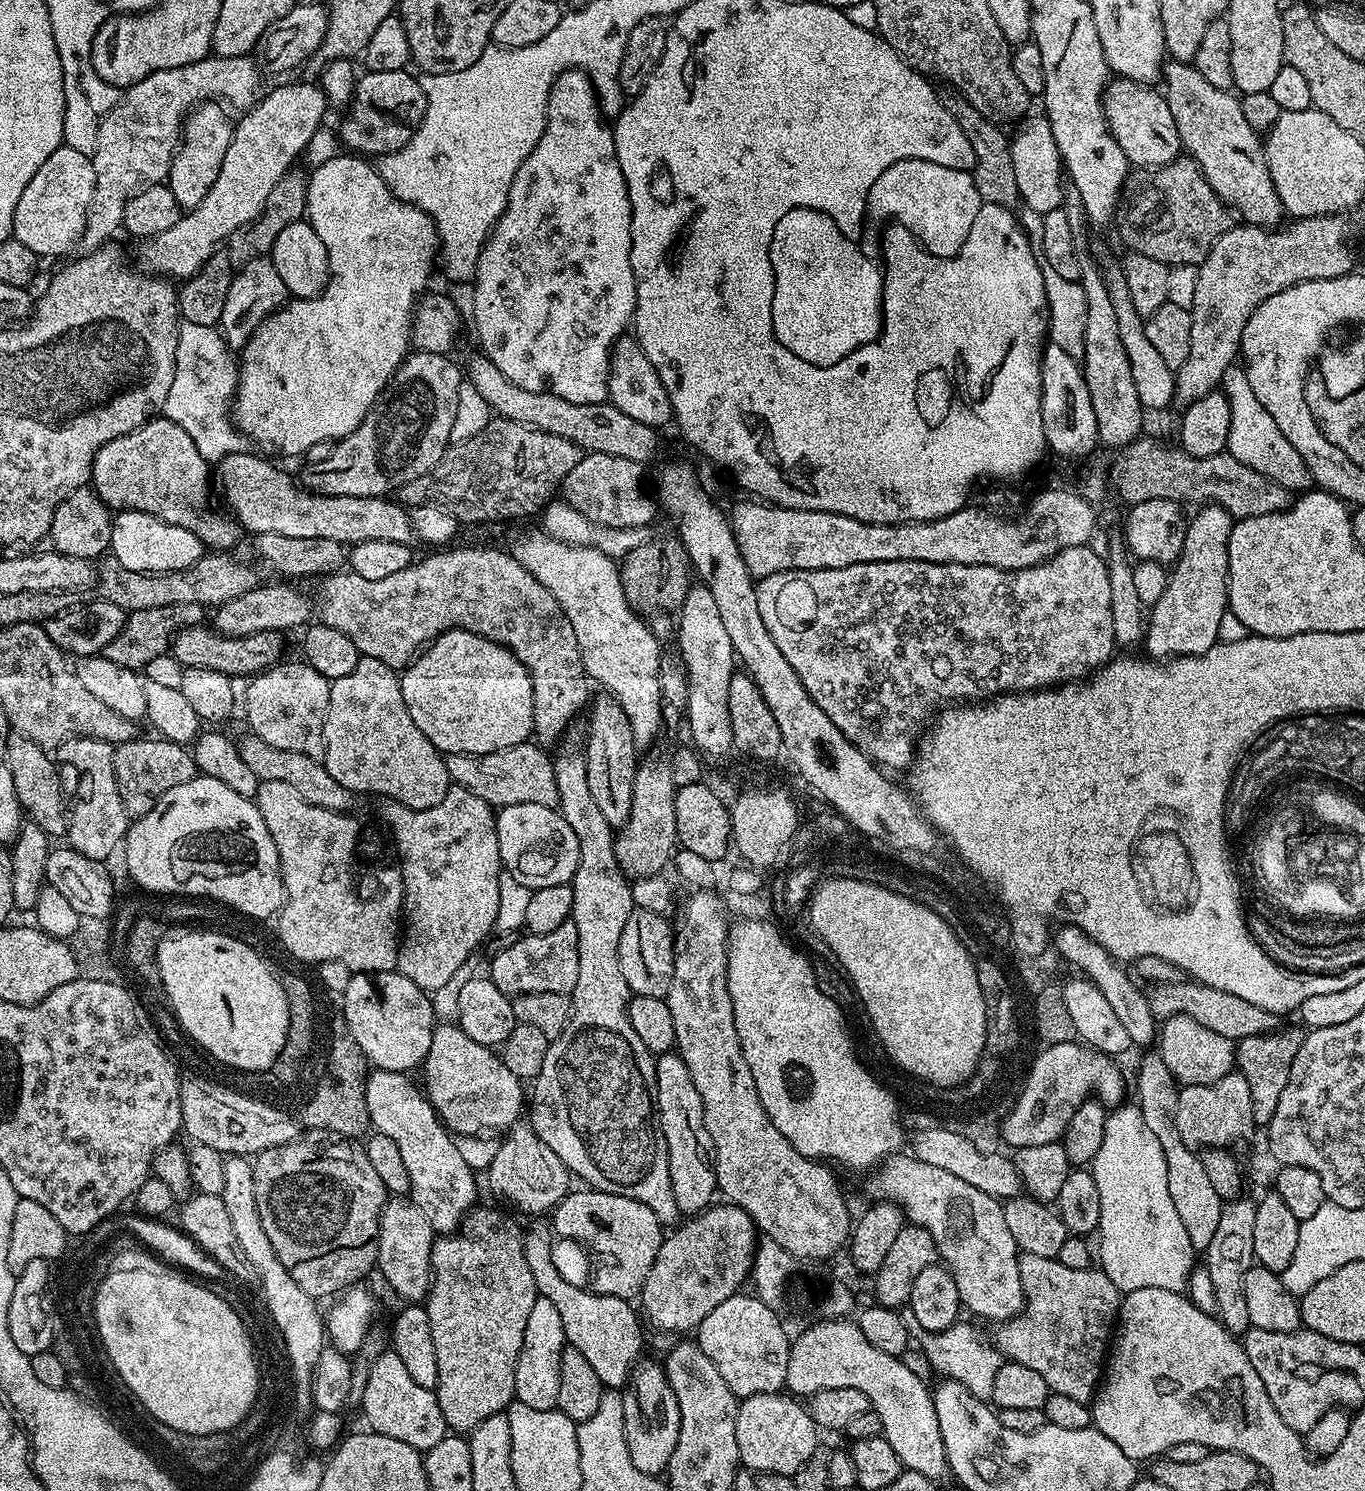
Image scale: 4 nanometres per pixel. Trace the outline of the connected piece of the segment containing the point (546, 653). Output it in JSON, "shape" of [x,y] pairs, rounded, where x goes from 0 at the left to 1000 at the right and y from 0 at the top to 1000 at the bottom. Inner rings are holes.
{"shape":[[[333,367],[317,370],[319,370],[317,373],[311,376],[305,375],[297,380],[297,382],[292,382],[292,385],[285,385],[284,388],[272,389],[257,382],[250,382],[237,387],[234,405],[233,402],[234,418],[245,420],[245,423],[251,423],[251,425],[259,431],[264,440],[277,441],[277,444],[283,444],[283,447],[291,449],[298,448],[308,435],[330,421],[338,421],[361,429],[363,432],[369,433],[378,439],[379,444],[385,447],[388,452],[391,471],[390,490],[396,500],[402,500],[415,490],[416,485],[432,468],[432,457],[426,447],[426,439],[423,436],[423,428],[421,428],[421,420],[418,420],[418,414],[415,414],[412,406],[409,406],[406,398],[403,398],[403,396],[400,396],[400,393],[397,393],[397,390],[394,390],[394,388],[391,388],[391,385],[383,381],[370,368],[368,370],[366,368]]]}

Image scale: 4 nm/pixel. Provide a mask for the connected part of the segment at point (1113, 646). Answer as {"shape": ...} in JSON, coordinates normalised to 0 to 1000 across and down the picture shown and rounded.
{"shape":[[[797,365],[784,366],[781,369],[772,372],[769,375],[764,376],[762,378],[758,378],[749,382],[734,382],[728,380],[716,380],[716,378],[688,378],[687,377],[659,376],[658,377],[634,377],[634,378],[626,378],[626,380],[600,381],[599,382],[590,382],[590,384],[571,384],[570,385],[556,387],[554,392],[554,398],[555,398],[555,412],[558,412],[558,417],[561,417],[561,423],[564,423],[564,428],[567,428],[567,433],[570,433],[570,436],[573,436],[573,441],[576,441],[576,444],[579,444],[579,447],[582,447],[582,452],[585,452],[588,460],[590,460],[593,468],[596,468],[596,471],[604,477],[605,482],[608,482],[608,484],[611,484],[611,487],[614,487],[614,490],[617,490],[617,492],[625,500],[634,505],[637,510],[647,514],[648,516],[662,514],[662,516],[664,516],[669,512],[673,504],[673,497],[676,494],[678,490],[678,486],[689,476],[700,473],[701,471],[723,471],[730,467],[743,464],[758,464],[771,460],[793,457],[795,455],[799,454],[803,449],[808,448],[812,443],[815,442],[816,438],[819,435],[818,429],[816,428],[816,417],[813,415],[813,388],[812,387],[812,379],[810,374],[807,371],[805,373],[800,368],[800,366]]]}

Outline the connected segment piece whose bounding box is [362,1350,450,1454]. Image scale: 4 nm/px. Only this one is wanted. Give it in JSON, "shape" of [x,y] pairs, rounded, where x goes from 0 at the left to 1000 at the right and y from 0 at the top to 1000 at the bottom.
{"shape":[[[284,905],[274,913],[268,926],[267,950],[270,952],[269,957],[277,962],[283,962],[283,964],[292,964],[292,967],[297,967],[297,970],[303,970],[308,975],[314,974],[324,964],[329,962],[330,958],[327,951],[324,951],[324,943],[321,943],[321,938],[317,932],[306,930],[303,924],[300,924],[295,911],[286,905]]]}

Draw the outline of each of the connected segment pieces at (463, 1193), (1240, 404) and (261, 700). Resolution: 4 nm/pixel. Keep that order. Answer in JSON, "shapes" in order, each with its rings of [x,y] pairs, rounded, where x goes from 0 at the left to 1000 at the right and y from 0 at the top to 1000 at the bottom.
{"shapes":[[[[270,718],[270,724],[267,725],[270,751],[275,759],[283,761],[283,763],[289,763],[289,767],[292,768],[292,772],[295,773],[295,779],[297,779],[297,785],[300,785],[300,804],[305,807],[306,812],[309,812],[309,814],[312,814],[317,827],[330,828],[336,824],[337,819],[347,812],[349,807],[349,789],[346,787],[342,777],[337,773],[336,769],[333,767],[335,765],[332,760],[326,757],[325,751],[320,748],[313,734],[307,729],[305,730],[299,724],[295,719]]],[[[903,244],[896,249],[895,262],[901,270],[901,291],[900,292],[899,302],[911,312],[916,313],[926,320],[930,320],[945,330],[956,329],[962,324],[959,314],[951,302],[943,296],[933,280],[930,280],[925,270],[919,265],[916,260],[914,249]]],[[[203,444],[199,448],[188,451],[181,457],[182,462],[177,464],[177,478],[182,480],[184,493],[192,495],[192,498],[198,498],[198,500],[204,500],[204,503],[215,503],[215,506],[224,506],[227,508],[237,510],[237,508],[237,482],[242,474],[242,457],[230,447],[225,444],[220,445],[208,445]]]]}

